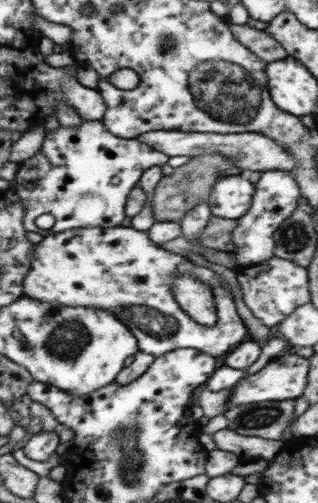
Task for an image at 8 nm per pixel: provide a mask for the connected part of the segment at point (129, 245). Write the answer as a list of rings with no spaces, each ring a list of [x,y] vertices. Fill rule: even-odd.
[[[122,225],[106,229],[100,227],[70,229],[45,236],[35,246],[32,266],[23,281],[23,296],[48,304],[62,304],[72,308],[90,306],[106,310],[130,328],[137,338],[139,350],[146,354],[159,357],[176,349],[196,349],[221,361],[232,348],[249,339],[247,327],[236,312],[232,293],[223,288],[217,274],[212,269],[192,263],[182,255],[156,246],[150,240],[147,231]],[[178,274],[189,275],[201,281],[211,289],[212,295],[216,296],[217,321],[214,325],[206,326],[194,321],[182,307],[178,306],[173,294],[173,283]]]

